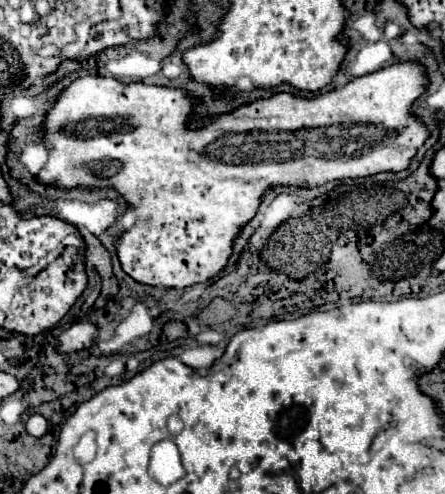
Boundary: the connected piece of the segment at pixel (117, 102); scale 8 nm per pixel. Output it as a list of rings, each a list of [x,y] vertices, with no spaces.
[[[409,60],[409,62],[391,64],[387,68],[381,68],[381,70],[373,72],[373,74],[355,78],[349,84],[345,84],[343,88],[337,88],[337,90],[331,90],[327,94],[313,96],[313,98],[295,98],[295,96],[287,94],[287,92],[281,92],[281,94],[275,94],[271,98],[257,100],[253,104],[241,106],[233,114],[219,116],[207,128],[189,130],[187,128],[187,116],[189,116],[191,108],[197,102],[191,96],[187,96],[187,92],[175,90],[175,88],[165,88],[165,86],[147,86],[147,84],[141,84],[141,82],[123,84],[123,82],[119,82],[115,78],[103,78],[103,76],[83,76],[83,78],[73,80],[67,88],[63,88],[59,92],[59,96],[55,98],[55,104],[43,116],[43,124],[41,124],[43,146],[49,152],[49,160],[39,170],[37,178],[39,178],[41,184],[51,184],[51,186],[61,186],[61,188],[87,188],[87,190],[113,188],[117,194],[121,194],[125,198],[125,202],[129,204],[129,208],[137,214],[135,226],[131,230],[125,230],[115,240],[115,252],[117,252],[121,270],[127,276],[131,276],[135,282],[145,284],[145,286],[183,290],[187,286],[207,282],[207,280],[215,278],[219,272],[225,270],[225,266],[227,266],[227,262],[229,262],[229,258],[233,254],[233,242],[241,234],[241,228],[245,224],[249,224],[251,218],[257,214],[259,204],[261,204],[261,196],[263,196],[265,190],[277,188],[277,186],[315,188],[315,186],[323,186],[323,184],[333,182],[333,180],[369,178],[369,176],[379,174],[379,172],[401,172],[401,170],[407,170],[411,166],[411,160],[415,158],[417,150],[429,138],[427,126],[413,112],[413,104],[417,102],[417,98],[421,98],[425,94],[427,86],[429,86],[429,80],[427,80],[425,66],[419,64],[419,62]]]

